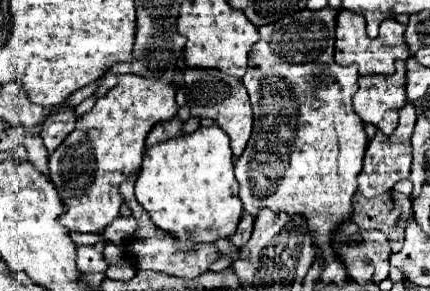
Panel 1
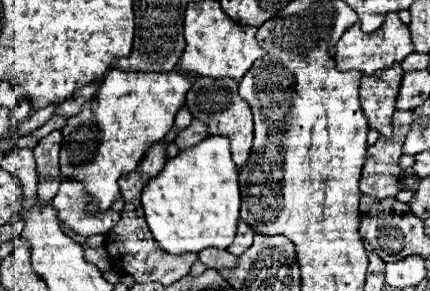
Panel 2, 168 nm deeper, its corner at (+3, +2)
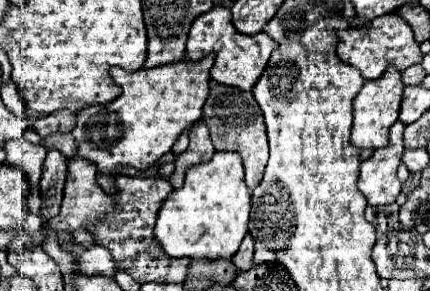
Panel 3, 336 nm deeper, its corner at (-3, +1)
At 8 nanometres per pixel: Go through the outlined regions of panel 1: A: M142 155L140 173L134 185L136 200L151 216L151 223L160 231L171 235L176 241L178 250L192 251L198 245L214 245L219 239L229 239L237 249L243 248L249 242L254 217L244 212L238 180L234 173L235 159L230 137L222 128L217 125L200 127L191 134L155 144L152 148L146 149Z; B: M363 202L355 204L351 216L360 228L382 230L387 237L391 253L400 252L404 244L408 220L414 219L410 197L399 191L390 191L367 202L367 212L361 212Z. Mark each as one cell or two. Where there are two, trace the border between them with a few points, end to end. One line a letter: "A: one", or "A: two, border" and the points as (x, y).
A: two, border (244, 212), (240, 216), (234, 234), (227, 238)
B: one

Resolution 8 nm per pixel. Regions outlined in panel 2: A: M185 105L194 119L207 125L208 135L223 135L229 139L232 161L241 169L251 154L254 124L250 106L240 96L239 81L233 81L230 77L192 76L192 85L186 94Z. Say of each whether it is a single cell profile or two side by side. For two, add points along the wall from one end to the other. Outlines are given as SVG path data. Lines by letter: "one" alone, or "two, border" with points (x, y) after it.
A: one

